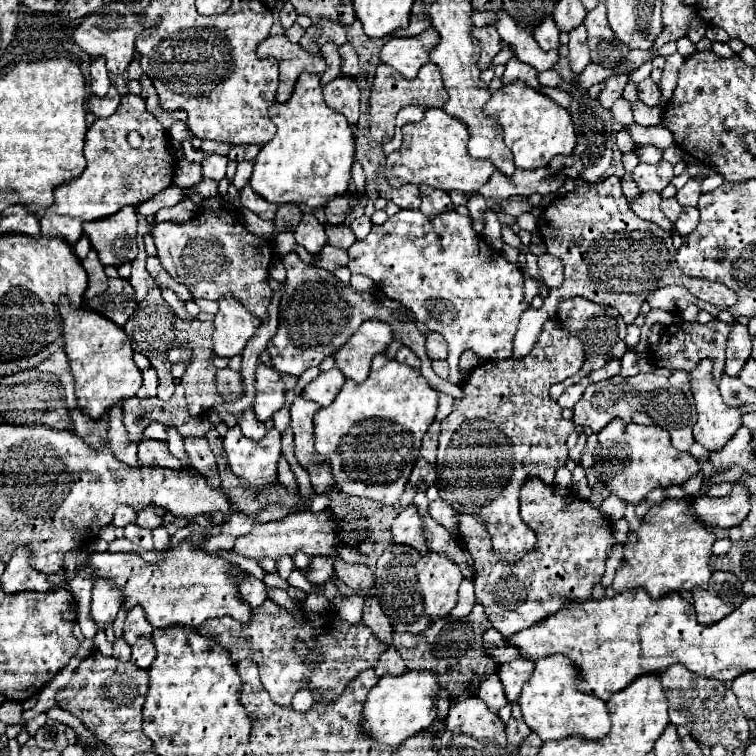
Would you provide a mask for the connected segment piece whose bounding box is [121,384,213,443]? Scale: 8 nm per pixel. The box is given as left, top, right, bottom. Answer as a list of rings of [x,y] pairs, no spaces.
[[[181,384],[175,388],[175,393],[171,399],[163,401],[159,397],[153,397],[153,399],[139,399],[139,397],[131,397],[127,401],[123,401],[121,405],[123,409],[123,423],[127,427],[127,433],[129,433],[129,439],[133,443],[139,443],[143,441],[143,431],[149,427],[149,423],[153,421],[159,421],[163,425],[171,425],[175,427],[183,437],[191,435],[191,437],[205,437],[205,433],[209,429],[213,429],[213,423],[207,419],[207,417],[191,417],[187,409],[187,402],[185,398],[185,390]]]

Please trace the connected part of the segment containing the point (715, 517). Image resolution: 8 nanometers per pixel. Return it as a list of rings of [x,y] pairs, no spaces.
[[[733,483],[733,491],[723,499],[711,499],[707,495],[693,499],[691,511],[705,525],[713,527],[739,525],[749,513],[749,491],[745,485]]]

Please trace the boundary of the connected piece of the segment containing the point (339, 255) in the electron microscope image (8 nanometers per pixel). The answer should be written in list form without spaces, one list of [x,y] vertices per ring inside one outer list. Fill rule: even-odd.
[[[325,245],[321,249],[321,255],[319,255],[319,267],[321,269],[335,271],[337,267],[345,267],[347,261],[349,261],[349,257],[347,257],[347,251],[343,251],[343,249],[335,249],[331,245]]]

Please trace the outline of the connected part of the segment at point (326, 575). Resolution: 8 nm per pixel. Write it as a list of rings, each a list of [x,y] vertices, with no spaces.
[[[313,557],[311,571],[309,571],[311,581],[317,585],[329,581],[333,575],[333,561],[335,561],[333,557]]]

